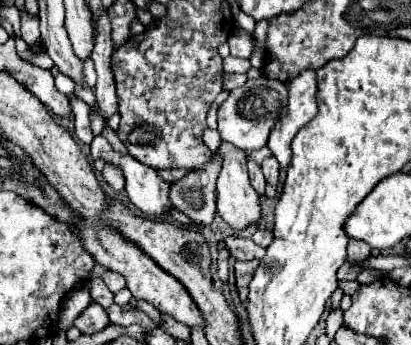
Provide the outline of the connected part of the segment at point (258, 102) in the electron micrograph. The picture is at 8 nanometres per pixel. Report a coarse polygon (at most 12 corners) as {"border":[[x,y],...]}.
{"border":[[248,79],[218,107],[222,141],[252,153],[286,115],[288,89]]}

